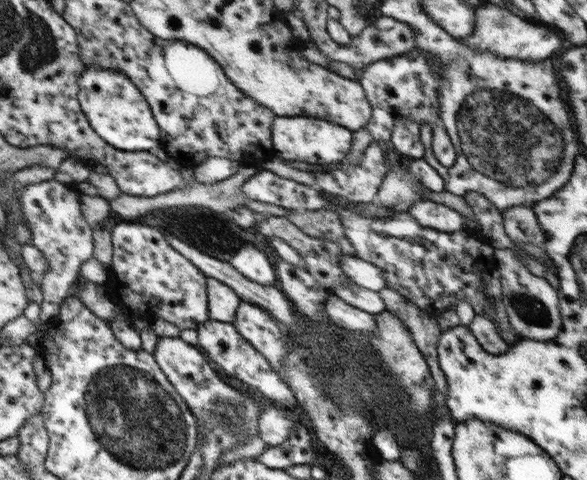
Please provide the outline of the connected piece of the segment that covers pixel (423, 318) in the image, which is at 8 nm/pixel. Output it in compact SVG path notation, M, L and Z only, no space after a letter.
M387 287L381 288L377 293L383 299L386 310L395 314L409 328L413 342L417 344L417 349L421 351L429 364L431 374L439 377L438 380L435 380L435 392L439 392L445 397L447 385L438 367L436 354L436 344L441 334L441 329L437 325L437 317L429 317L425 310L420 309L415 303L405 300Z

